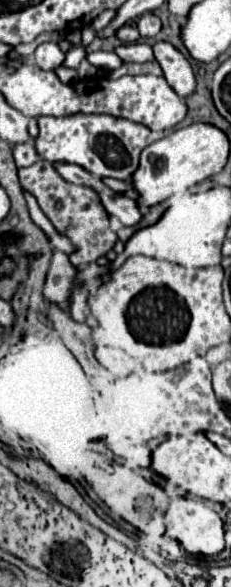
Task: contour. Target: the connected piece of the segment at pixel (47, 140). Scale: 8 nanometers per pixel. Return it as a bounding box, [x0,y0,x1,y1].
[35,113,153,181]

